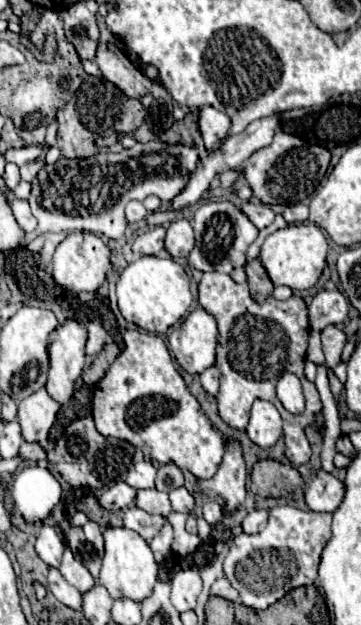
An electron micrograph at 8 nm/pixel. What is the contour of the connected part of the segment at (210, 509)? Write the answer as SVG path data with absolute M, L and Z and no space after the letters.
M216 501L204 503L204 519L206 519L210 525L218 523L218 521L222 519L222 507L220 507Z

